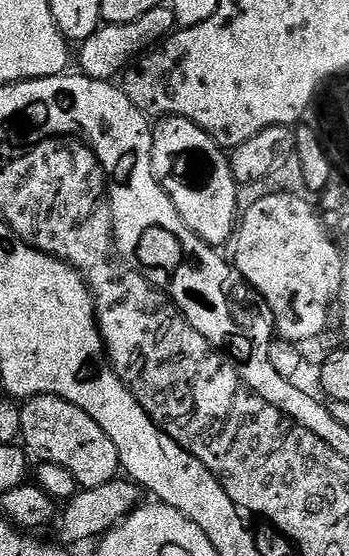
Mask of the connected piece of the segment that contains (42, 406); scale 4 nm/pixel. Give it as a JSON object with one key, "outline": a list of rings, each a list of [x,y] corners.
{"outline":[[[35,395],[20,407],[23,407],[19,411],[22,446],[39,463],[52,463],[69,469],[80,488],[105,485],[120,474],[117,445],[113,445],[109,433],[105,433],[105,429],[101,429],[101,425],[97,425],[97,421],[93,421],[85,409],[56,395]]]}

